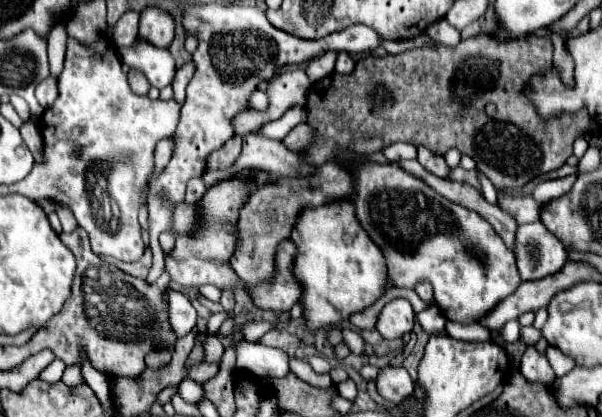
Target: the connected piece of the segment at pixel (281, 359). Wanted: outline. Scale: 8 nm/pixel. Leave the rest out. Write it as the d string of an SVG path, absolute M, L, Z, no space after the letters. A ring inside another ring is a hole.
M233 341L231 343L237 355L237 369L253 375L265 377L285 377L289 373L289 357L285 351L275 347L265 347L261 343Z

